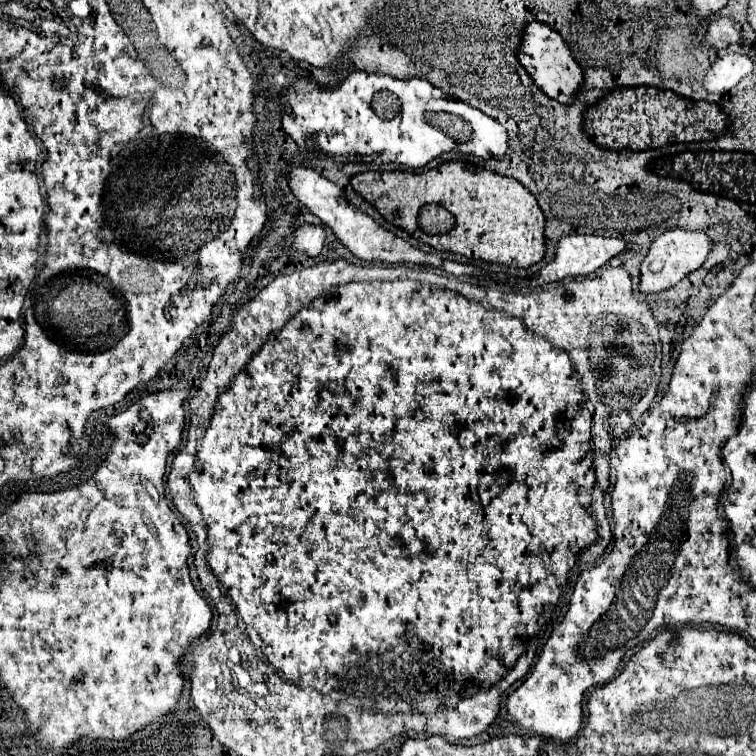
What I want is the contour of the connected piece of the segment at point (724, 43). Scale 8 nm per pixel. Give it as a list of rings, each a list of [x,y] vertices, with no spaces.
[[[716,16],[708,24],[708,28],[706,28],[706,34],[704,34],[702,44],[706,42],[706,46],[710,46],[714,50],[722,50],[722,48],[728,48],[730,44],[738,42],[740,36],[742,36],[742,32],[734,26],[734,20],[732,18]]]

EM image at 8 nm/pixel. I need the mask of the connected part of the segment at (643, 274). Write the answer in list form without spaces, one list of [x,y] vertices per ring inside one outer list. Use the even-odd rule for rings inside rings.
[[[676,228],[676,230],[668,230],[668,232],[660,234],[652,242],[652,246],[640,266],[640,292],[642,294],[658,294],[662,290],[672,288],[684,276],[688,276],[690,272],[694,272],[696,268],[702,266],[702,262],[710,254],[712,246],[714,246],[712,240],[702,232],[688,232],[688,230]]]

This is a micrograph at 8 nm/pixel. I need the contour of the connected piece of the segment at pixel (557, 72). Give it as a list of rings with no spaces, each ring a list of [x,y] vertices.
[[[530,22],[528,30],[524,30],[524,42],[520,42],[520,66],[528,70],[528,76],[548,98],[558,100],[560,104],[570,104],[582,84],[582,68],[572,58],[570,48],[558,32],[542,22]]]

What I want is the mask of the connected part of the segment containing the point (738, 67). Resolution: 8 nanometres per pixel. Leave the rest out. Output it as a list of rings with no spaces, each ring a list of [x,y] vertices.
[[[744,52],[726,54],[726,56],[718,58],[718,60],[710,66],[710,70],[708,70],[702,86],[704,86],[708,92],[712,92],[712,94],[726,94],[726,92],[730,92],[746,74],[752,72],[752,66],[754,66],[752,60],[750,60]]]

